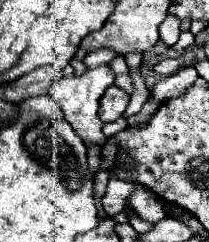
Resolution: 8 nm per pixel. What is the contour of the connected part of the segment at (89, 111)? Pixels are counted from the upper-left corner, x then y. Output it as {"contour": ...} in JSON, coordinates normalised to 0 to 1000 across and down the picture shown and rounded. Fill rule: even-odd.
{"contour":[[[464,269],[464,277],[426,277],[397,310],[349,310],[349,318],[301,318],[292,335],[263,343],[244,401],[282,426],[311,492],[340,508],[340,525],[359,533],[359,550],[407,583],[407,591],[464,591],[474,607],[493,607],[493,591],[512,583],[483,525],[493,508],[474,500],[464,450],[474,450],[474,409],[502,384],[512,360],[541,351],[550,302],[522,269]]]}

